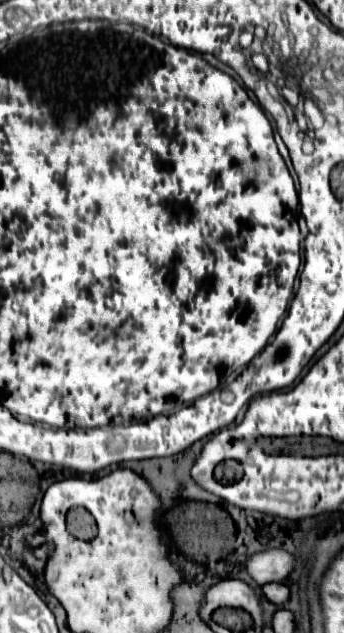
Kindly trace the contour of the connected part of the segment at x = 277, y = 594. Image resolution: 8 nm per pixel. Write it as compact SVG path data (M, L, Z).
M265 584L263 586L263 594L267 596L267 600L271 600L273 604L285 604L289 600L289 586L287 584Z

